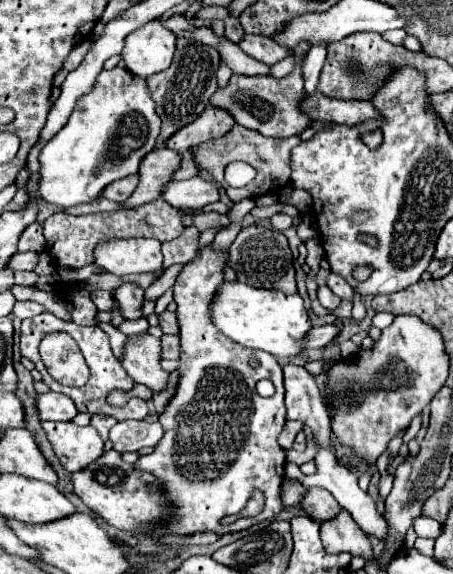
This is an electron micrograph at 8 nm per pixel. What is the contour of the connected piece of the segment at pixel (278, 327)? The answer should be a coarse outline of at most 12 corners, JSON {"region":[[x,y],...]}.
{"region":[[223,281],[209,315],[243,347],[299,355],[303,299]]}

